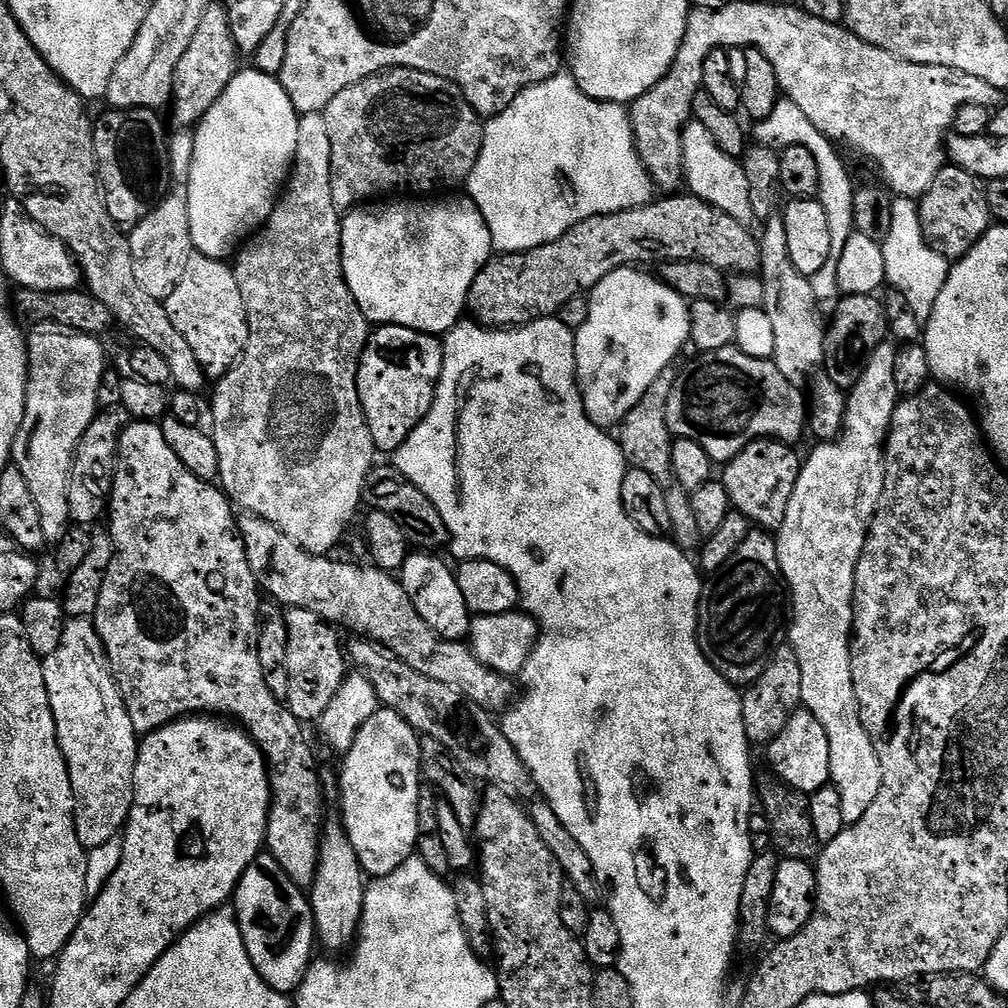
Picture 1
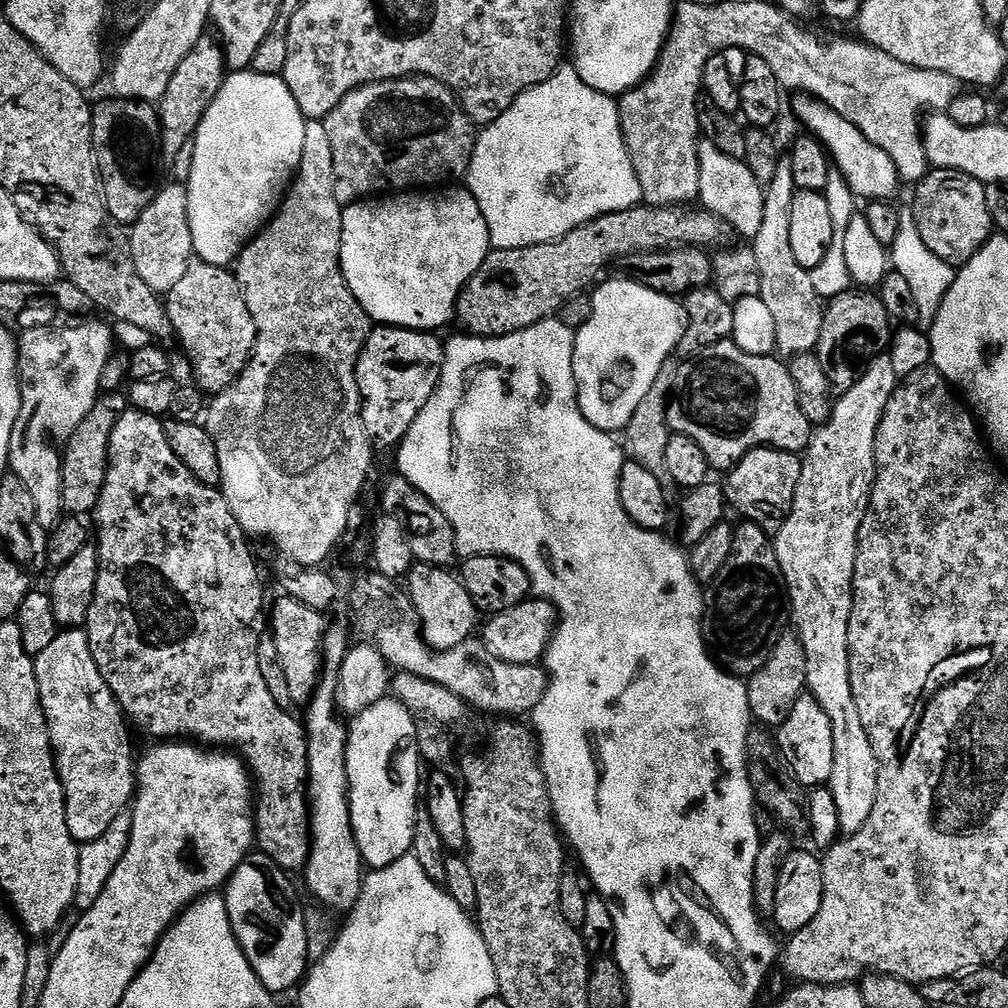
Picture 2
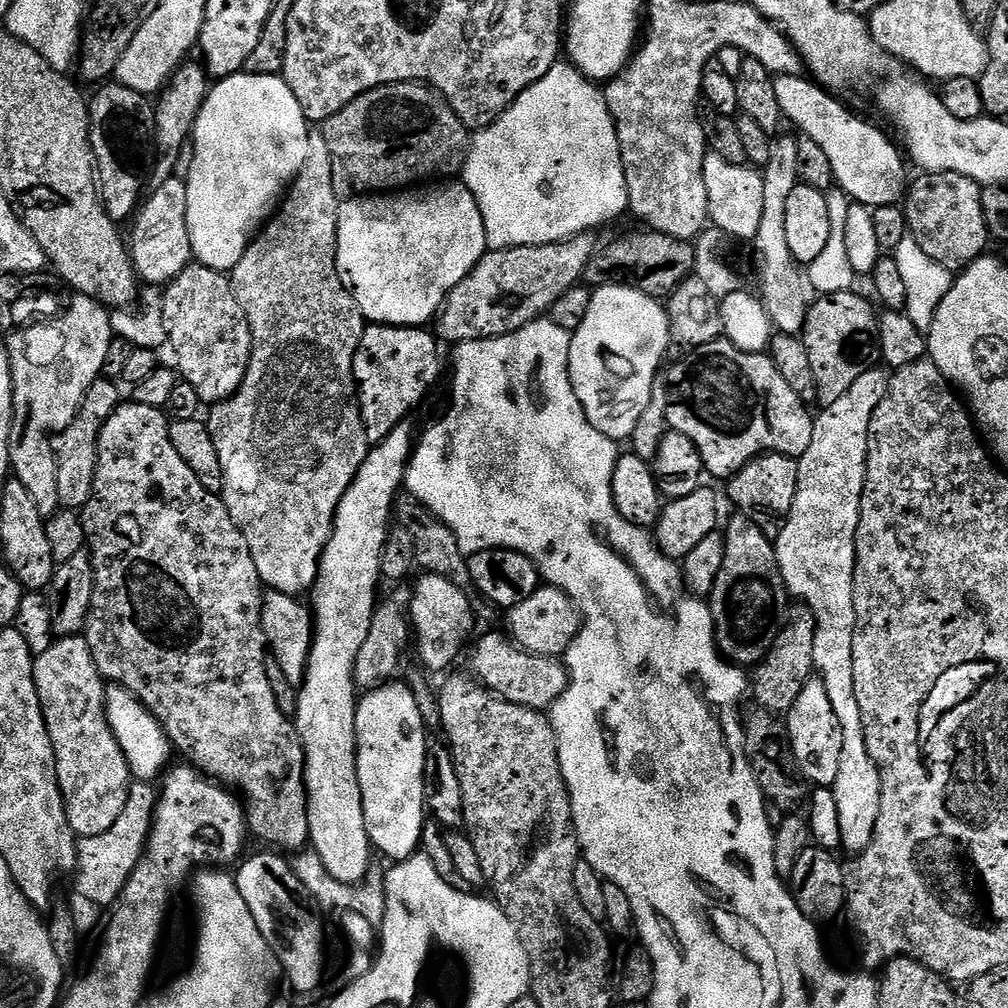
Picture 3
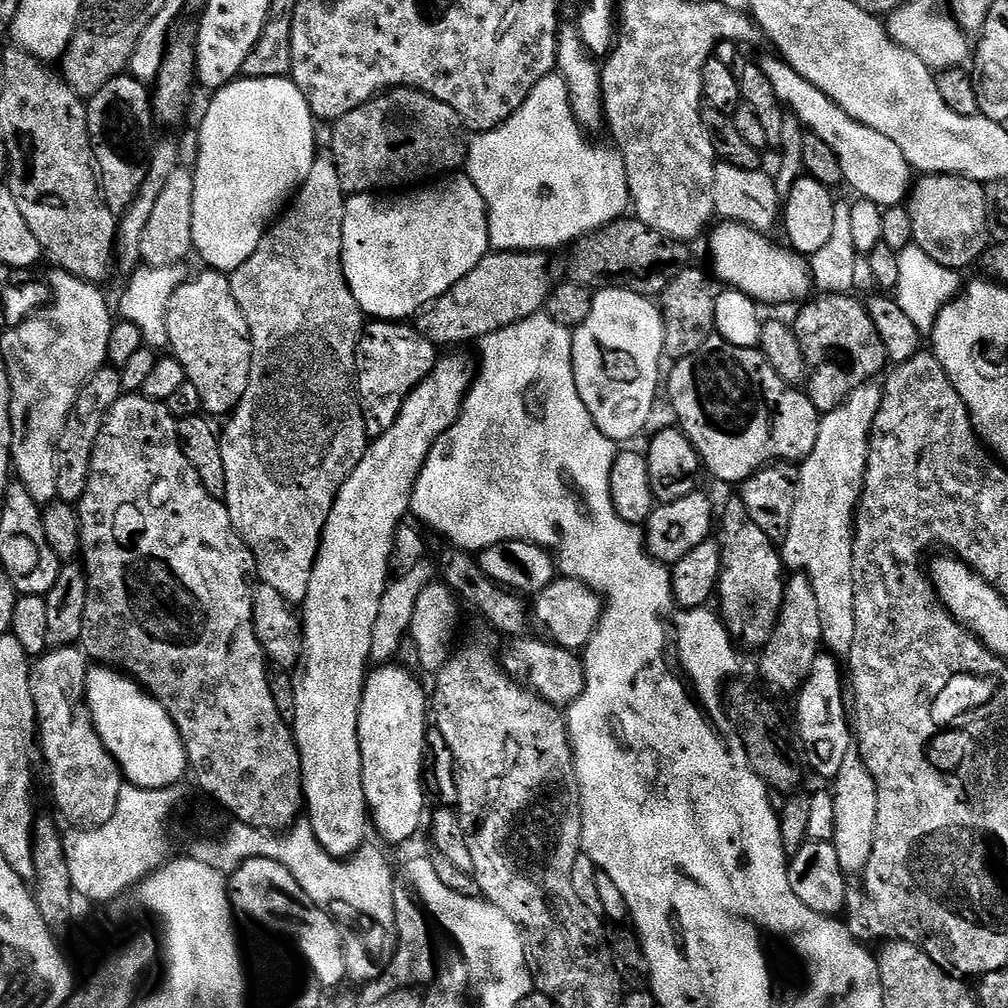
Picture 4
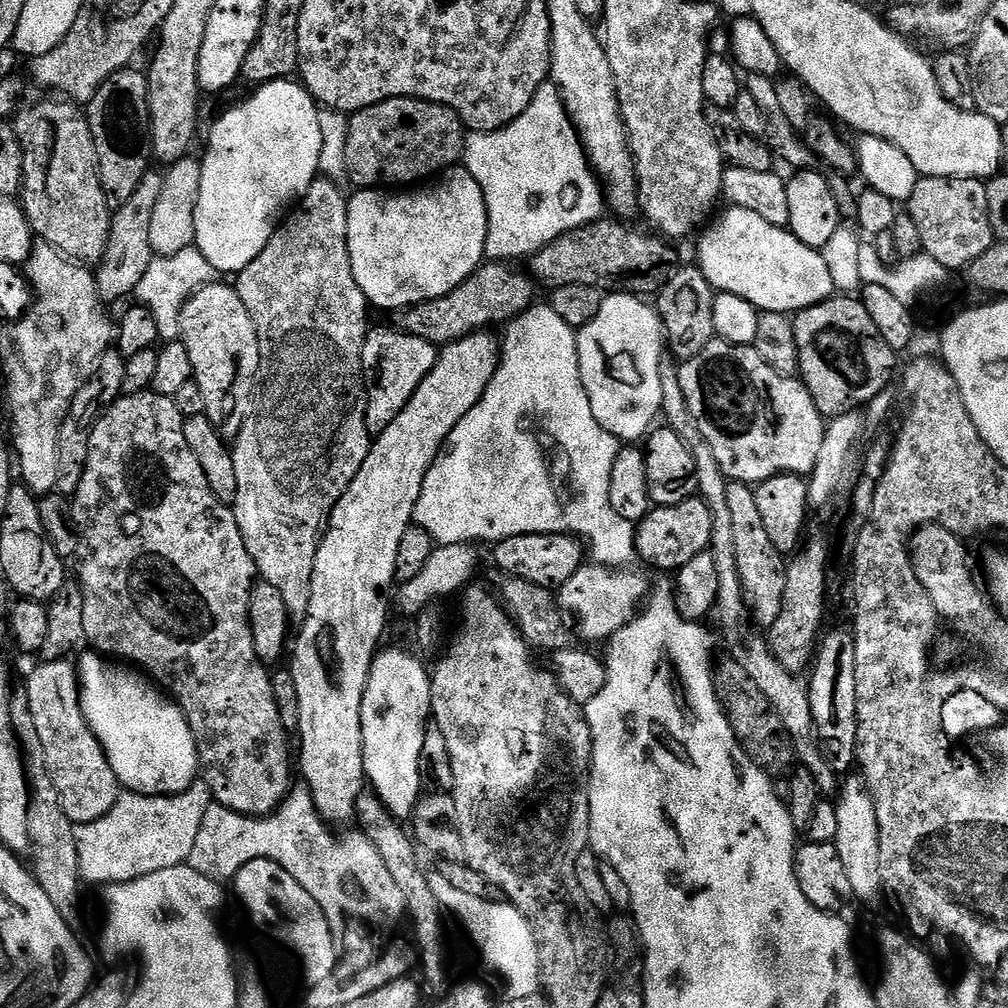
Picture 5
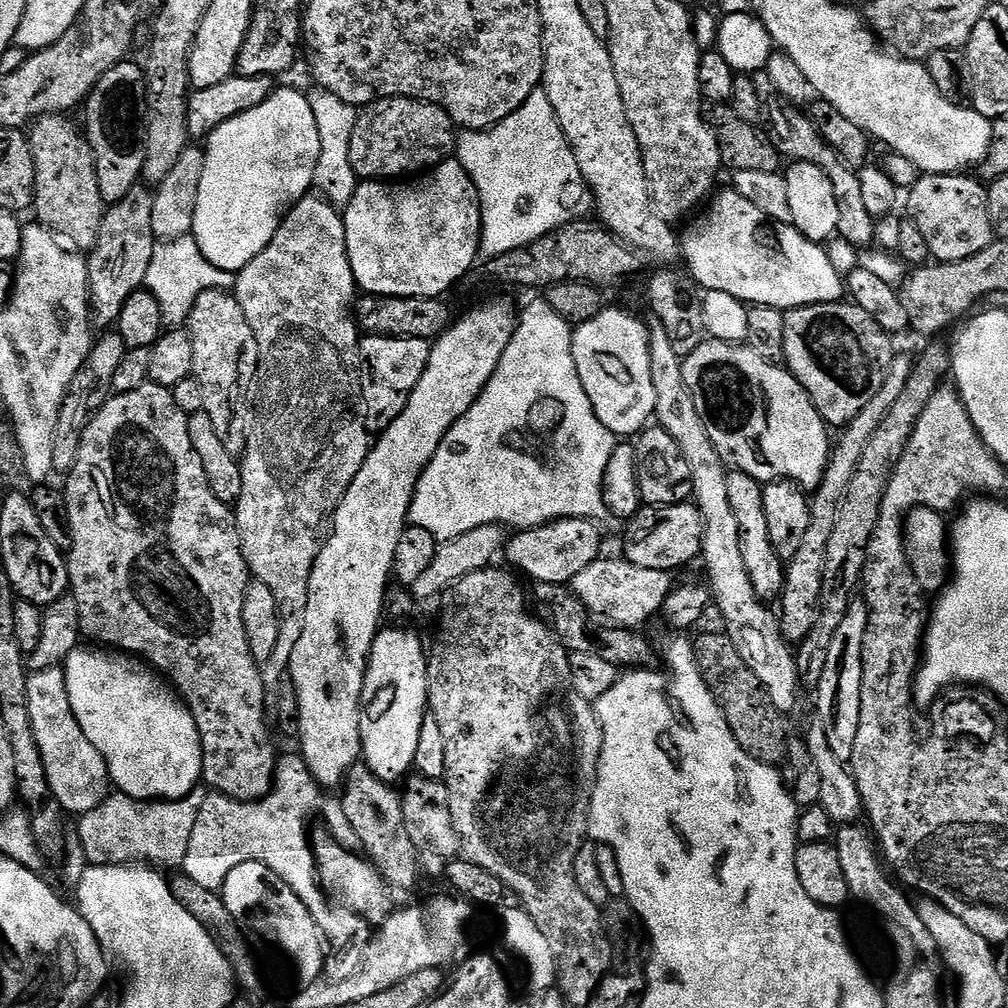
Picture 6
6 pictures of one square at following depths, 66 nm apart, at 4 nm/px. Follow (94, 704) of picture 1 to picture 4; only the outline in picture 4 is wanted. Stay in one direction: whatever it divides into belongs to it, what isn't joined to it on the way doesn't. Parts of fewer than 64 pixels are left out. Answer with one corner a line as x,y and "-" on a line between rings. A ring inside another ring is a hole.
79,647
52,648
32,664
30,694
36,707
38,743
43,763
48,763
52,800
77,829
97,828
110,822
118,810
122,773
106,750
92,721
84,687
89,661

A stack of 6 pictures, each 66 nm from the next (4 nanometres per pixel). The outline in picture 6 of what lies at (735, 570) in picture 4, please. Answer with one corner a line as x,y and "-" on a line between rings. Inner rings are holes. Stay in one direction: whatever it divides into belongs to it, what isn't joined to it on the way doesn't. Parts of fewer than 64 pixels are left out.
735,470
729,471
726,478
726,490
730,494
730,506
734,509
734,518
738,518
738,538
742,542
742,562
746,562
746,574
750,574
750,582
754,586
756,595
765,602
772,602
784,591
785,561
770,546
770,530
766,526
766,506
762,506
764,489
761,481
750,478
750,474
742,474

